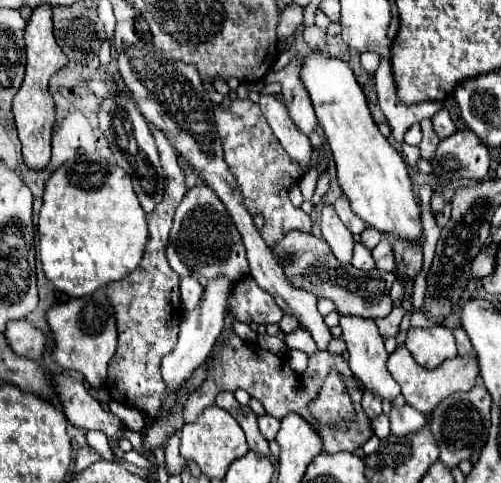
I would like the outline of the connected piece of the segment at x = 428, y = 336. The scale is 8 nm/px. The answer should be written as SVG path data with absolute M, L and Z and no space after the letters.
M447 326L413 328L407 334L405 346L423 368L437 368L445 358L457 356L455 338Z

